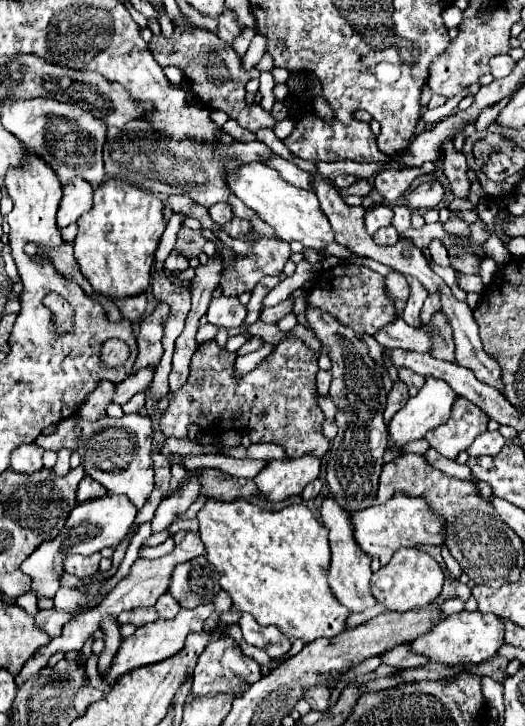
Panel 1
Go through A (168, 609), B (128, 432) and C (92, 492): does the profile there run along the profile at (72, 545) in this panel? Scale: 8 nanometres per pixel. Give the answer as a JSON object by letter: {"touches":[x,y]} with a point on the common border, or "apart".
{"A":"apart","B":{"touches":[124,496]},"C":{"touches":[92,498]}}

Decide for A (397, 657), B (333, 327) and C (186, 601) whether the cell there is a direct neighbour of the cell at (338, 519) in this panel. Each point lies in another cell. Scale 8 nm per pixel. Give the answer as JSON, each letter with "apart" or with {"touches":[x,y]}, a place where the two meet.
{"A":"apart","B":{"touches":[336,503]},"C":"apart"}

